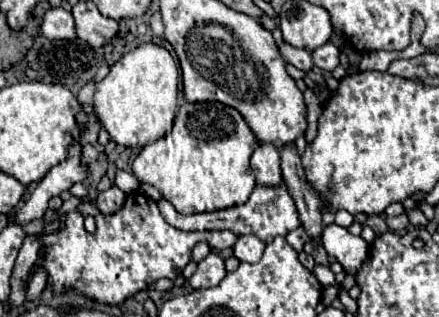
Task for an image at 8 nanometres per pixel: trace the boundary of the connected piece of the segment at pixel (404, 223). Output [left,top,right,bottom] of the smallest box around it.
[382,213,410,231]

